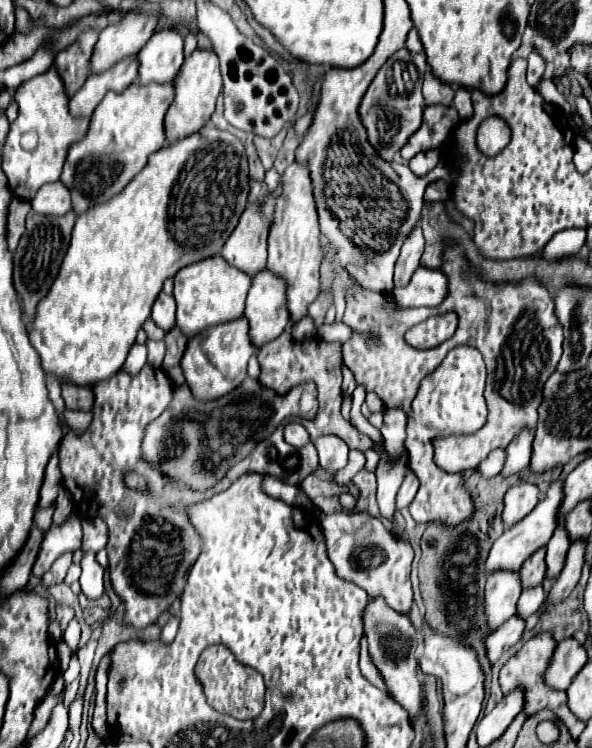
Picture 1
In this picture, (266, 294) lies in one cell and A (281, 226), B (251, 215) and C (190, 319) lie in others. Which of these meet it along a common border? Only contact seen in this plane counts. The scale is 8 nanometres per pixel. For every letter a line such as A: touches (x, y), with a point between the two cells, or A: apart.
A: touches (284, 292)
B: touches (257, 273)
C: touches (246, 296)

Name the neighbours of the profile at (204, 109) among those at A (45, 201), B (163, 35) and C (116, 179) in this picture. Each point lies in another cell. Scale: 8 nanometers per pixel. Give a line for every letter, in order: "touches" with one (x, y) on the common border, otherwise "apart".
A: apart
B: touches (178, 70)
C: touches (165, 113)

